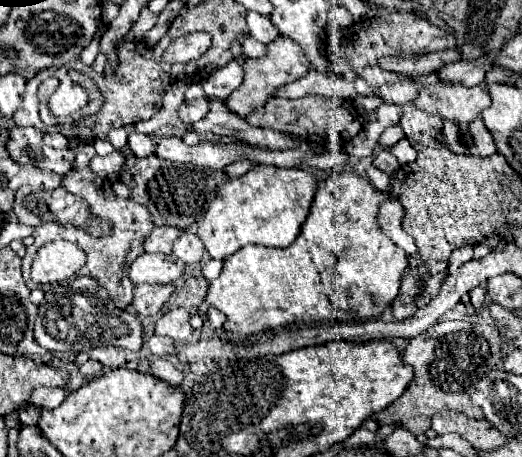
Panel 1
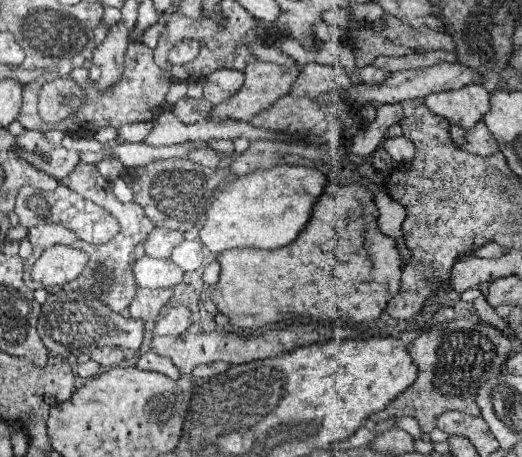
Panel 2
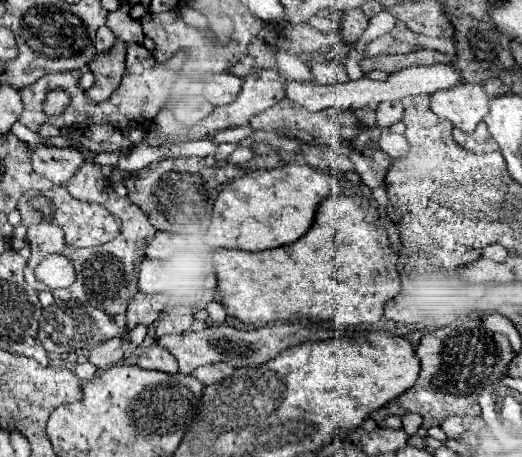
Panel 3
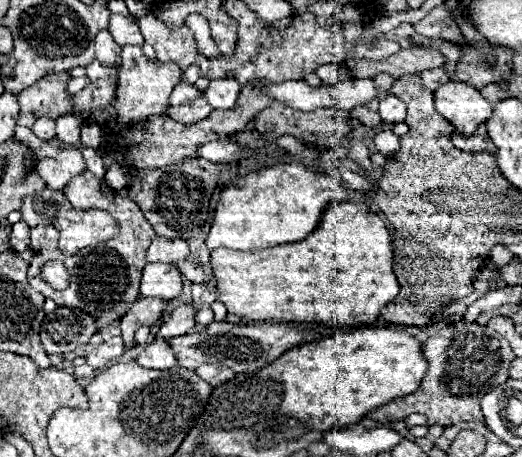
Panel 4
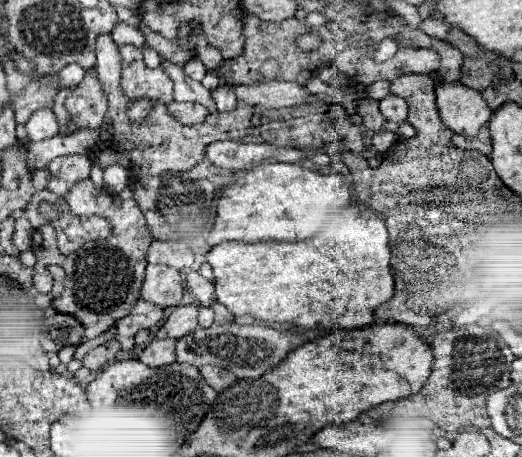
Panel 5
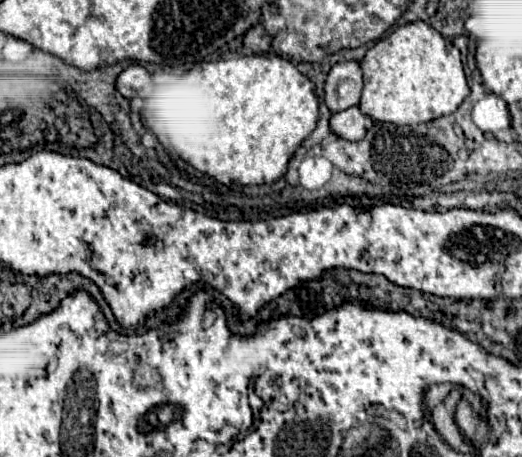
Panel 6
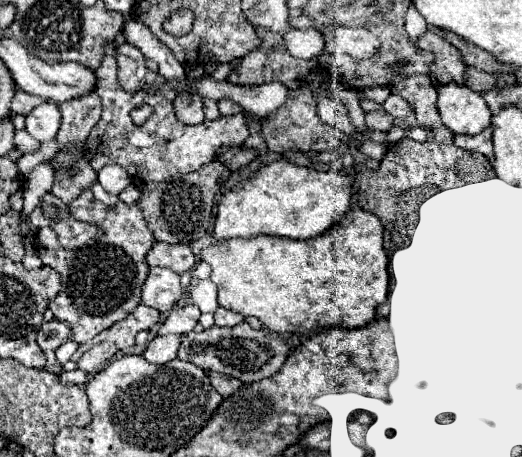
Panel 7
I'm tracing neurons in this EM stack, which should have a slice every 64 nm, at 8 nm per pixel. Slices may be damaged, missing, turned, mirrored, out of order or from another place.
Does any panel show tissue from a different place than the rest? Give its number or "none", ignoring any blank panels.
6

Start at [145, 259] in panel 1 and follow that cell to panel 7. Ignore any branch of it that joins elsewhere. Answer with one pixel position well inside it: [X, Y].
[162, 292]

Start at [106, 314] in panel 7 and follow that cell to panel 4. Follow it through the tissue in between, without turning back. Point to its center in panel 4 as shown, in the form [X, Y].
[105, 281]

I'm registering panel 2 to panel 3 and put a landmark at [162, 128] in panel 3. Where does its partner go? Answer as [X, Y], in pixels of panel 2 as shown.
[162, 128]

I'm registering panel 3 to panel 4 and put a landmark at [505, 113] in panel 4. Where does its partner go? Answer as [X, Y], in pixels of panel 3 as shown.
[505, 113]

